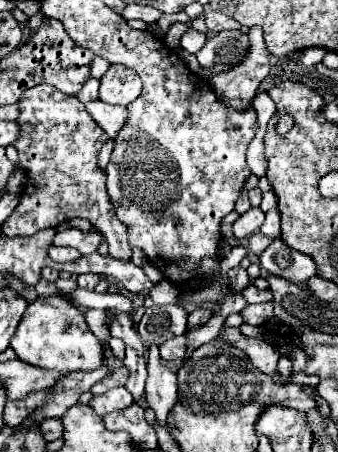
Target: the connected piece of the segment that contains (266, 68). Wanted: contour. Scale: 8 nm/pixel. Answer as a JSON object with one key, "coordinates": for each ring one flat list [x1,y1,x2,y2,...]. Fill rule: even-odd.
{"coordinates":[[250,27,248,37,252,45,244,61,234,69,212,77,212,87,218,101,234,109,246,109,256,97,262,79,270,73,270,53,262,39,262,29]]}

